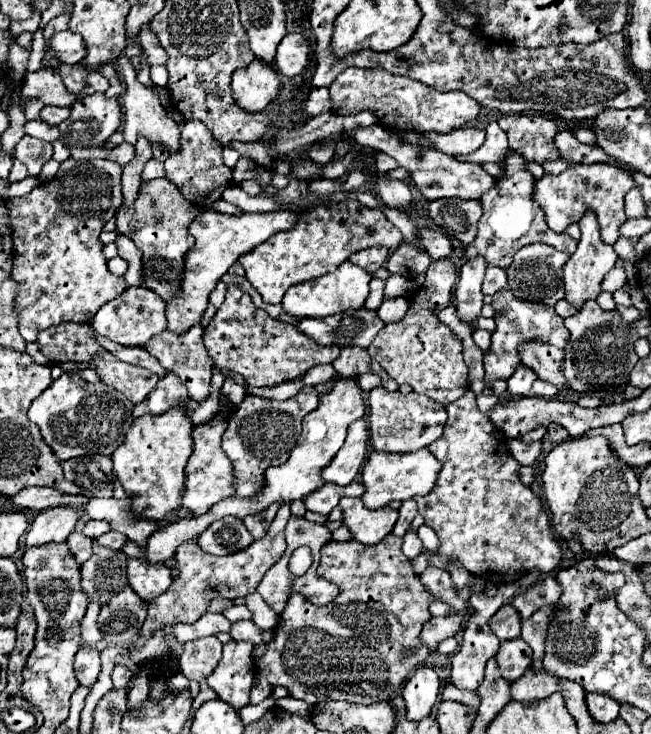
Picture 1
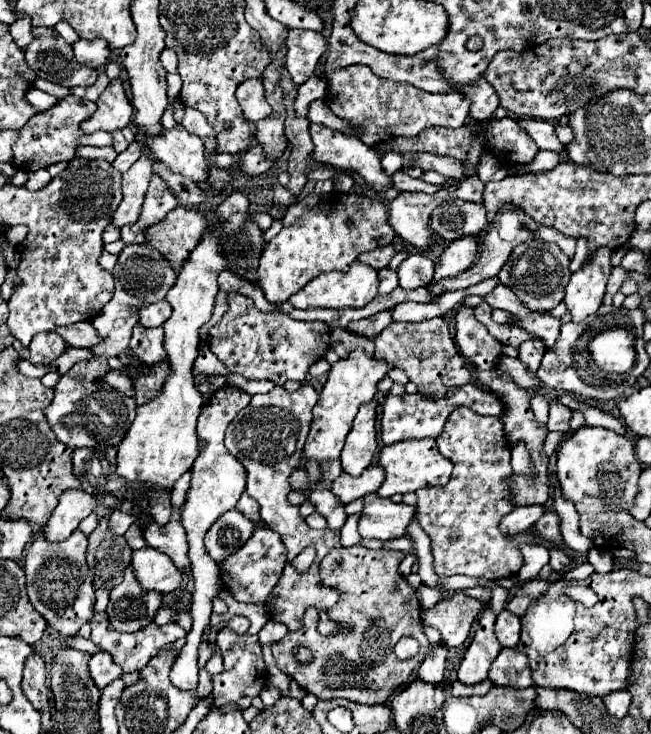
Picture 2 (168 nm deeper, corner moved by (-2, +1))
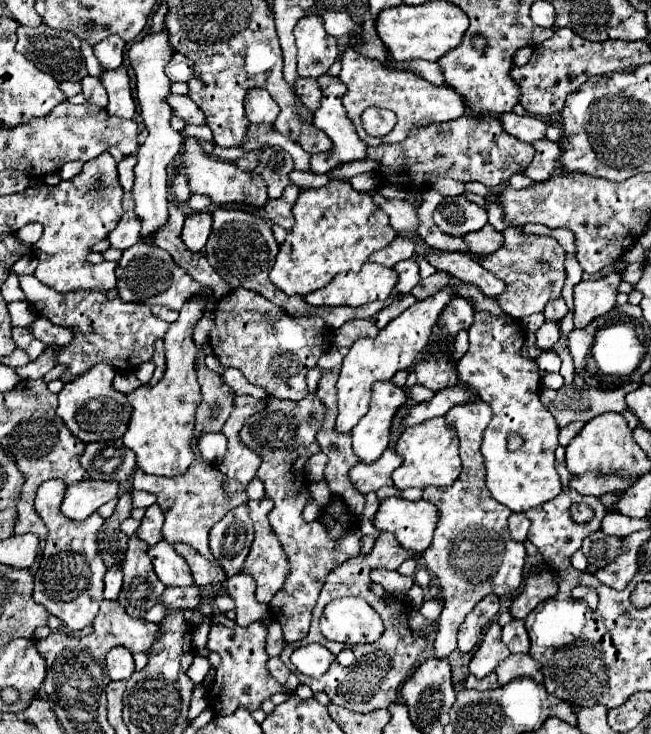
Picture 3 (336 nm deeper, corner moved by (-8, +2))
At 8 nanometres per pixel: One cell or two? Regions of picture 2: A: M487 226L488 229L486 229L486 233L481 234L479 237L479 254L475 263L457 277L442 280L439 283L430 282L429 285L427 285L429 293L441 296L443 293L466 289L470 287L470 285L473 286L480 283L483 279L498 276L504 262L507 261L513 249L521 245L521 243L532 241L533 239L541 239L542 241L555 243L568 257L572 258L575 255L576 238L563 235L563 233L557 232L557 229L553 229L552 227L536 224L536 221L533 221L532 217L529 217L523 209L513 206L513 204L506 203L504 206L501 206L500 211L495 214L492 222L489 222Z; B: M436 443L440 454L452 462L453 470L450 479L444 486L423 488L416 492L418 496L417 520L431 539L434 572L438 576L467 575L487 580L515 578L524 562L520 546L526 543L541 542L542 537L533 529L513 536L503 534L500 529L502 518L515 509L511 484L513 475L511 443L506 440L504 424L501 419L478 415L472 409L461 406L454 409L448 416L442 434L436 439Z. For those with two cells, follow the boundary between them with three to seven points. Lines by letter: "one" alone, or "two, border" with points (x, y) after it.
A: one
B: one

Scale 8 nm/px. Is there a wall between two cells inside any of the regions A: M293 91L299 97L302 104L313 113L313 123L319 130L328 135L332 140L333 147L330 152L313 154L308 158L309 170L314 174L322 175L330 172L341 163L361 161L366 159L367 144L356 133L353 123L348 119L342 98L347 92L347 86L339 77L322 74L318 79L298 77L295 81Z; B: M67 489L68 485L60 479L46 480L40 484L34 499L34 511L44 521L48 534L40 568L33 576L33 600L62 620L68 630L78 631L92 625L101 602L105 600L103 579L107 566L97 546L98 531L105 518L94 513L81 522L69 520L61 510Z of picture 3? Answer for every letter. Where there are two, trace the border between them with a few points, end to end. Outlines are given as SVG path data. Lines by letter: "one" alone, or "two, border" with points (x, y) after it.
A: two, border (317, 79), (320, 97), (318, 106), (312, 112)
B: one

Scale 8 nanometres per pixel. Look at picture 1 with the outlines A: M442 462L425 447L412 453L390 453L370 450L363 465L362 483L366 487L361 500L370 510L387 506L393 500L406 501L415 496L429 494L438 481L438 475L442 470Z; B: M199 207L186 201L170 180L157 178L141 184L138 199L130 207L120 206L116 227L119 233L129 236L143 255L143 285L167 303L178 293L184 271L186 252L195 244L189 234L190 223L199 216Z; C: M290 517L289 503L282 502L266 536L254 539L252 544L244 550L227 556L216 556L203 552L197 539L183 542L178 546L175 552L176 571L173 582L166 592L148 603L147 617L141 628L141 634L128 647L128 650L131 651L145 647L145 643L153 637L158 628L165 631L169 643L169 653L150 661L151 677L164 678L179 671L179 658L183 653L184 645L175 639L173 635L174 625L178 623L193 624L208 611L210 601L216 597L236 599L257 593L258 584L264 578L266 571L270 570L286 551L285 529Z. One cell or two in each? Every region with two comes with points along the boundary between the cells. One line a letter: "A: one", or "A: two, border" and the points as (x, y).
A: one
B: one
C: one

